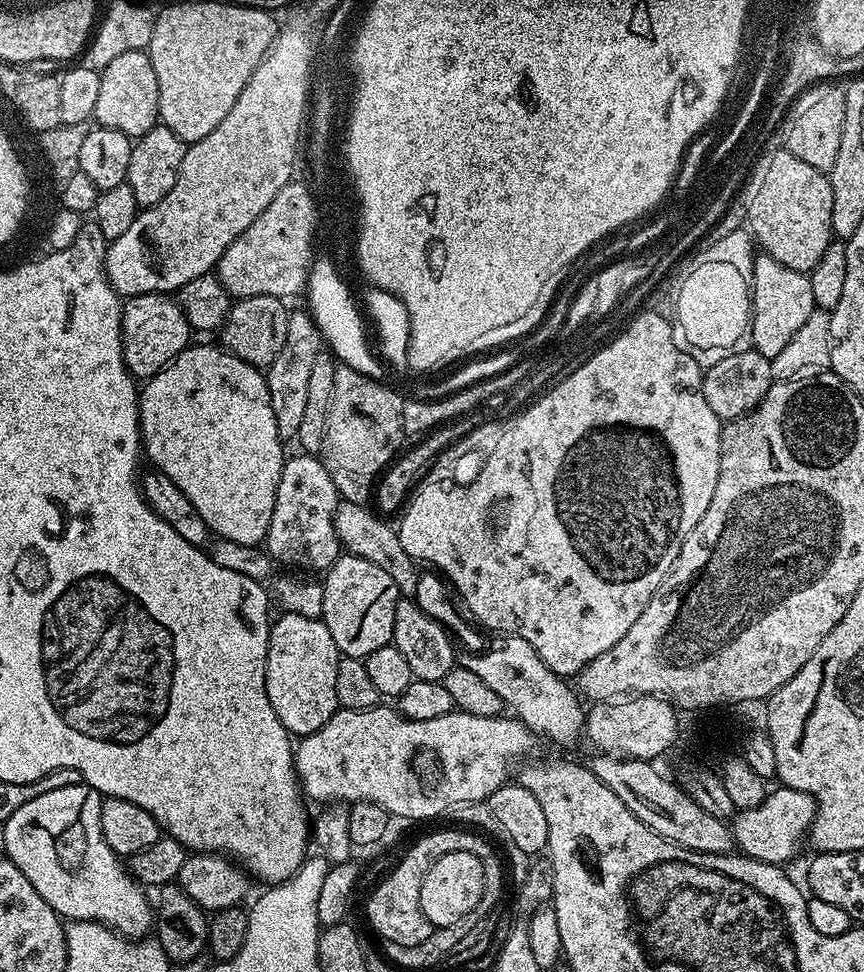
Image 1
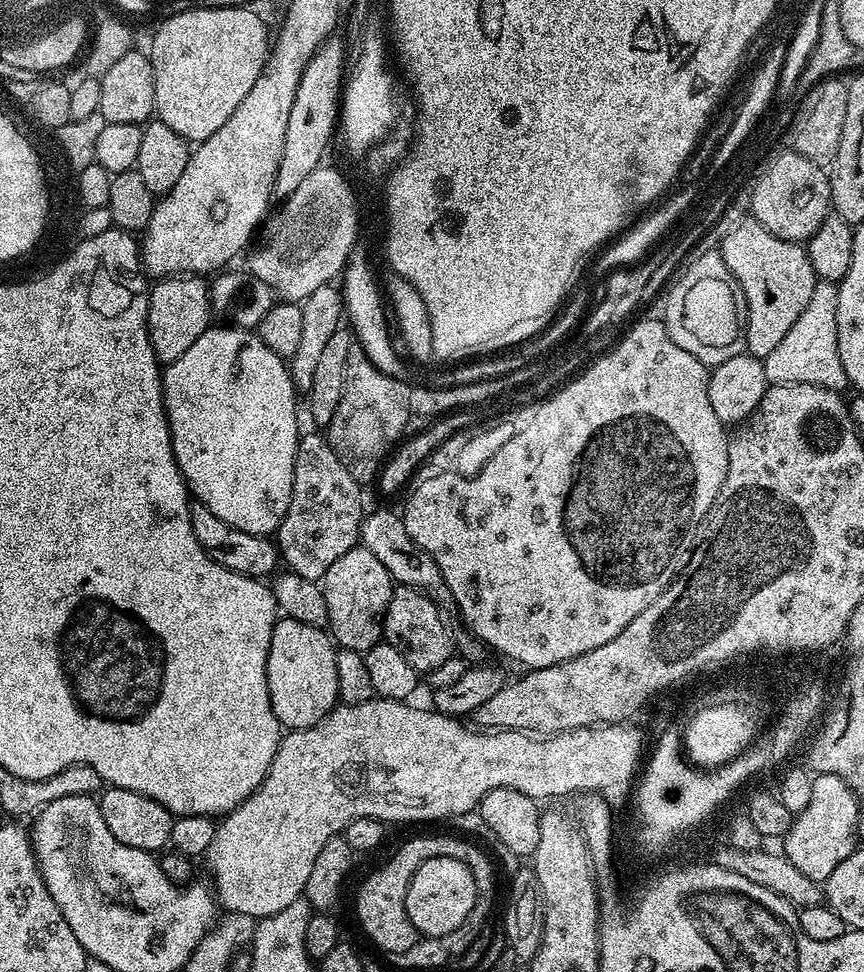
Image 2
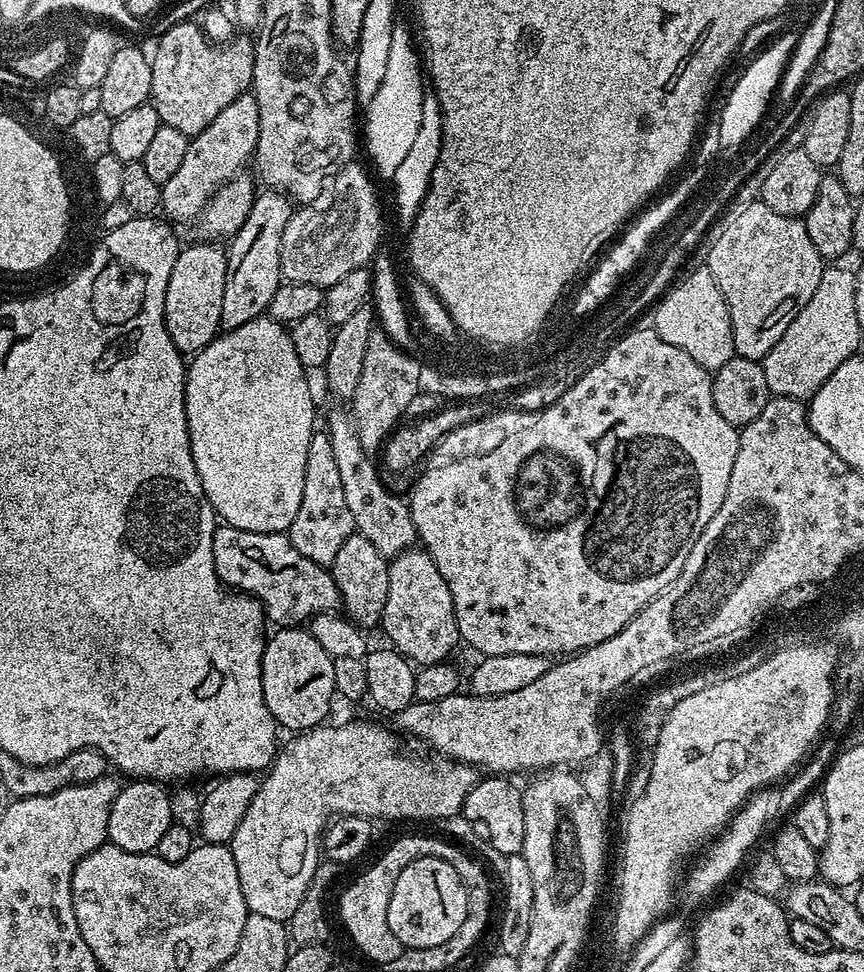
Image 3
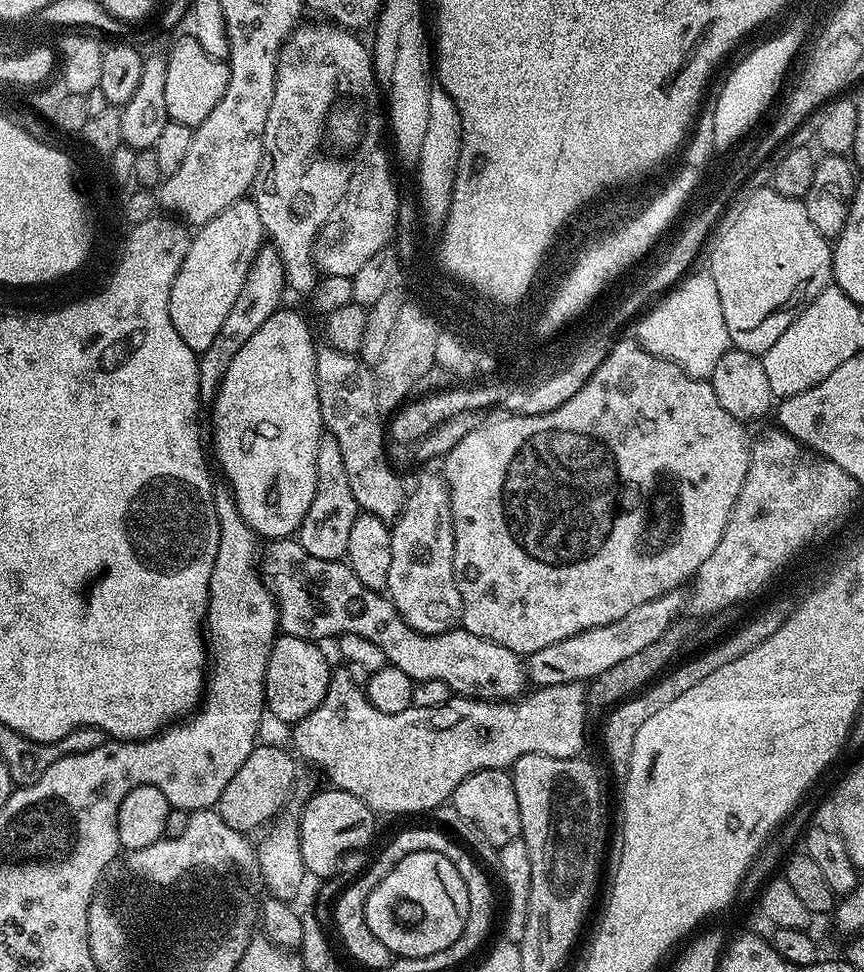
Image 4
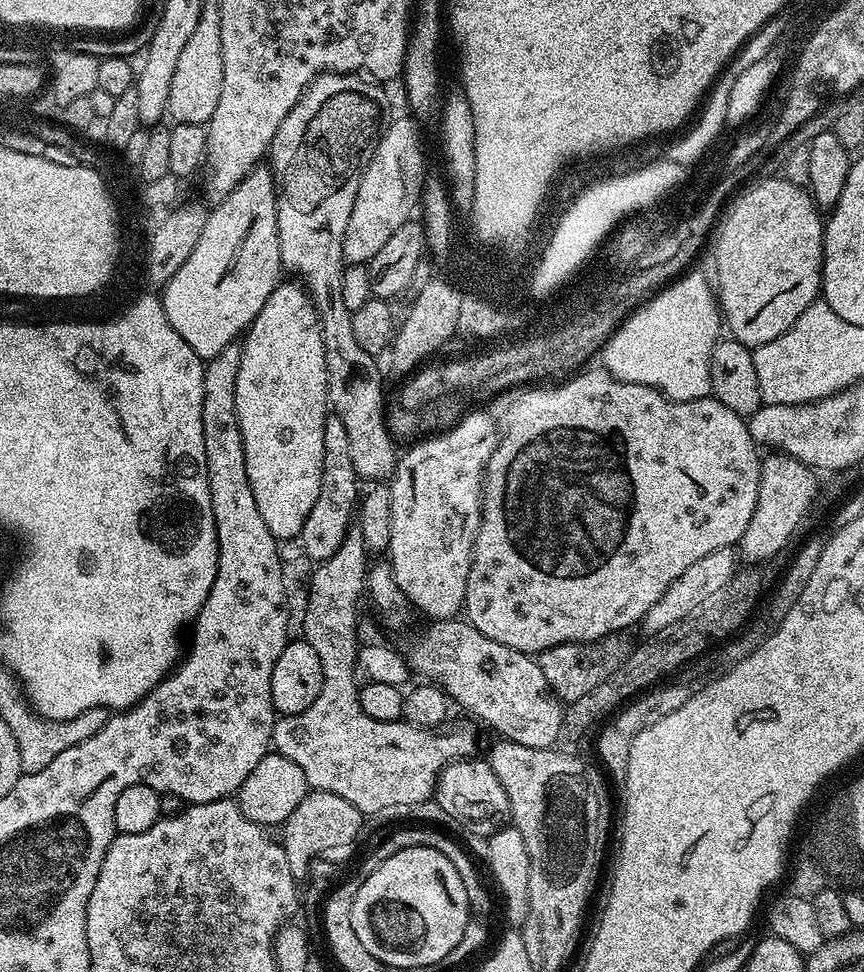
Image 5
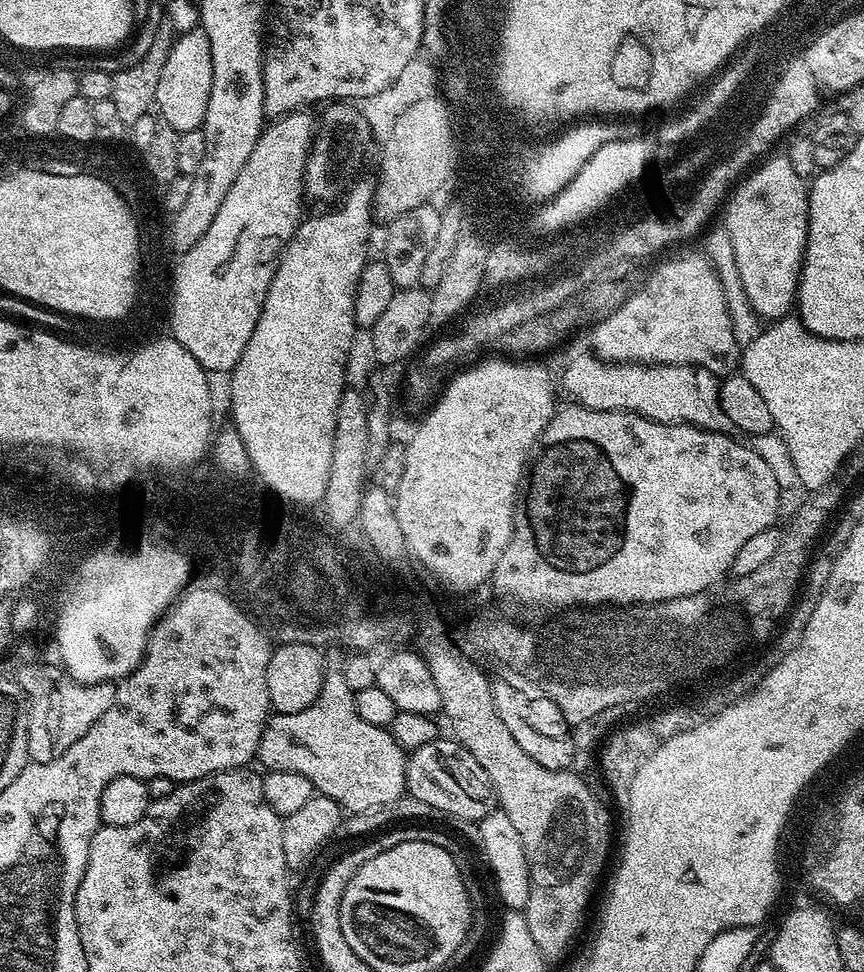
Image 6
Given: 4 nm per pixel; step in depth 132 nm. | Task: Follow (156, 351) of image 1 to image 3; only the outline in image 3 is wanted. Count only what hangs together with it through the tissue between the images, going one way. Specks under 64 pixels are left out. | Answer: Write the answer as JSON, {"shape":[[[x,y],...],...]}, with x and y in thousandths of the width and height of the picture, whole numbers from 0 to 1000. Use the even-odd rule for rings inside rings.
{"shape":[[[230,249],[209,254],[192,294],[190,334],[211,364],[226,364],[235,360],[256,341],[257,302],[262,299],[260,256],[250,249]]]}

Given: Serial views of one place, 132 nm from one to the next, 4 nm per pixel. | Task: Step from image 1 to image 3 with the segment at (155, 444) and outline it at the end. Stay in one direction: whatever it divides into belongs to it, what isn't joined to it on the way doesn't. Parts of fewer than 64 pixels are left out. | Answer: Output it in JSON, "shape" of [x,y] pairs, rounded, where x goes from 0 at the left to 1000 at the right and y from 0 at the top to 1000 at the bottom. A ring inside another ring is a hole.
{"shape":[[[309,323],[285,331],[285,335],[275,335],[265,342],[256,341],[234,361],[226,363],[216,371],[213,408],[220,463],[225,467],[229,492],[234,492],[234,504],[258,538],[275,545],[332,548],[334,541],[340,537],[340,529],[345,529],[345,521],[350,521],[350,496],[354,496],[354,463],[359,463],[359,451],[367,439],[366,416],[361,413],[361,399],[356,396],[356,387],[358,384],[350,377],[345,363],[340,360],[337,341]]]}

